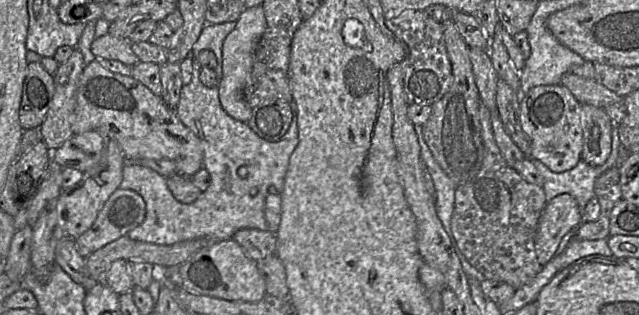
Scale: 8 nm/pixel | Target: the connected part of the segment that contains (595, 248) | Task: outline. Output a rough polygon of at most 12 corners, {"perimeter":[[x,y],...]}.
{"perimeter":[[572,238],[552,261],[557,272],[587,256],[611,257],[607,239]]}

